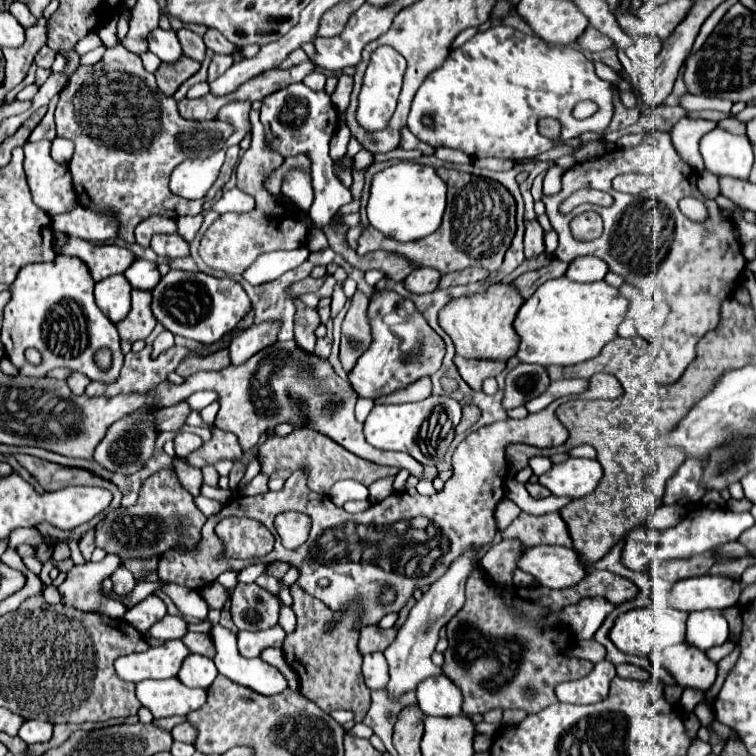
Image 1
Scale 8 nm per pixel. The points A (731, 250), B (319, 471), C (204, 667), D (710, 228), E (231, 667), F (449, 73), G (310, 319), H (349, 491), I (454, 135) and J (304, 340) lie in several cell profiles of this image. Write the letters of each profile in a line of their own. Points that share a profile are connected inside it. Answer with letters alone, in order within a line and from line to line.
A D
B
C
E
F I
G J
H

